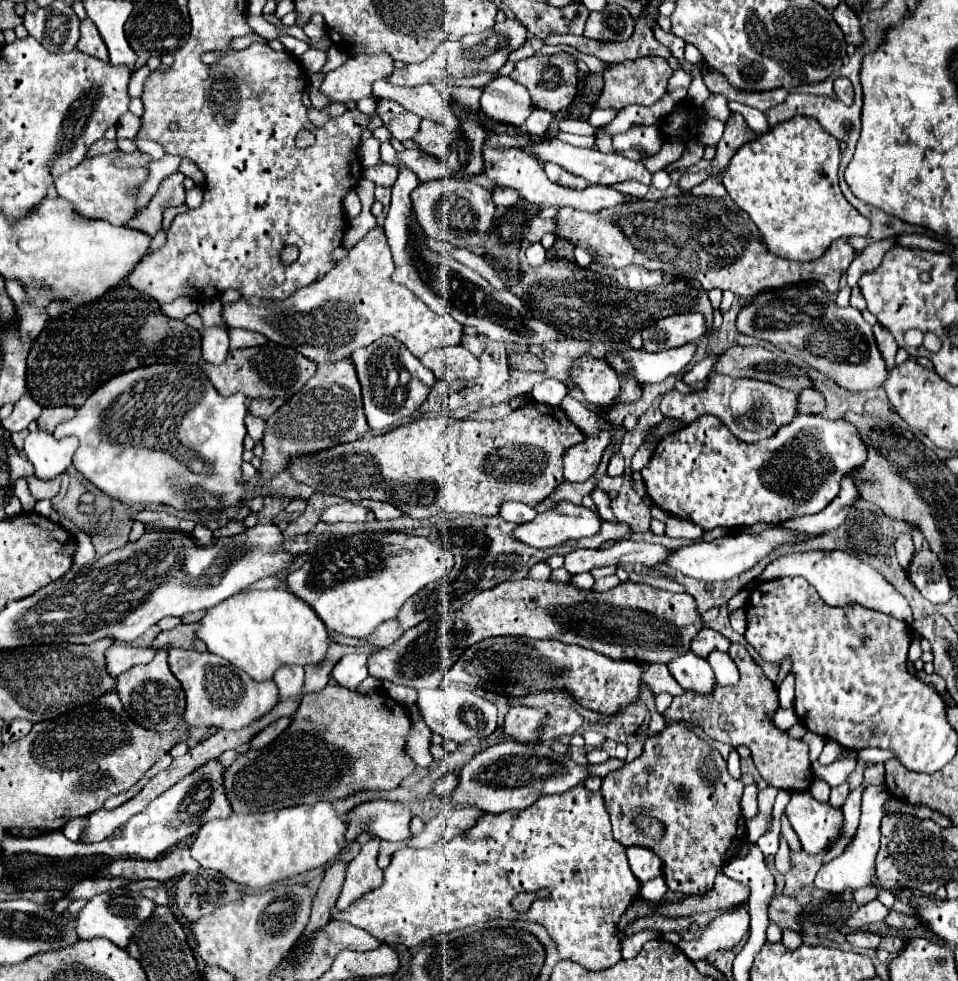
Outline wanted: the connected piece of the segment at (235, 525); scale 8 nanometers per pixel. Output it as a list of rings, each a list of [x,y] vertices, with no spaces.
[[[232,520],[224,528],[216,530],[214,536],[216,538],[220,538],[220,536],[234,536],[234,534],[240,534],[240,532],[244,532],[244,522],[242,520]]]

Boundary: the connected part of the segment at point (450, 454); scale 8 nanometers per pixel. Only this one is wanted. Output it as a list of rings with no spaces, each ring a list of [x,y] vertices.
[[[530,402],[526,408],[518,408],[510,412],[510,416],[496,422],[454,420],[446,416],[412,420],[382,436],[364,436],[362,440],[316,452],[314,456],[294,458],[288,470],[294,480],[312,486],[316,492],[320,490],[326,494],[344,496],[352,502],[360,502],[364,498],[382,500],[414,520],[426,520],[442,512],[496,516],[500,504],[508,500],[524,502],[532,508],[544,502],[564,482],[564,450],[582,440],[582,430],[570,422],[562,408]]]

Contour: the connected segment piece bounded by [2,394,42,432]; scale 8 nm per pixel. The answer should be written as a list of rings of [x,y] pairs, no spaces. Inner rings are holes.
[[[22,396],[16,406],[14,406],[14,412],[2,420],[2,426],[10,432],[18,432],[18,430],[24,430],[28,428],[30,422],[38,420],[38,416],[42,414],[42,408],[38,404],[34,404],[34,400],[30,400],[30,396]]]

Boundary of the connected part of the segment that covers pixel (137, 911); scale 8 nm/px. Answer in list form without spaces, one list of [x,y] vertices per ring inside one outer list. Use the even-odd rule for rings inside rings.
[[[128,886],[124,888],[114,888],[108,892],[102,892],[98,896],[94,896],[92,900],[86,902],[86,906],[78,912],[76,916],[76,932],[78,938],[108,938],[110,942],[114,942],[120,948],[126,948],[134,928],[146,918],[150,916],[150,912],[154,910],[154,902],[150,898],[146,898],[140,890],[132,890]]]

